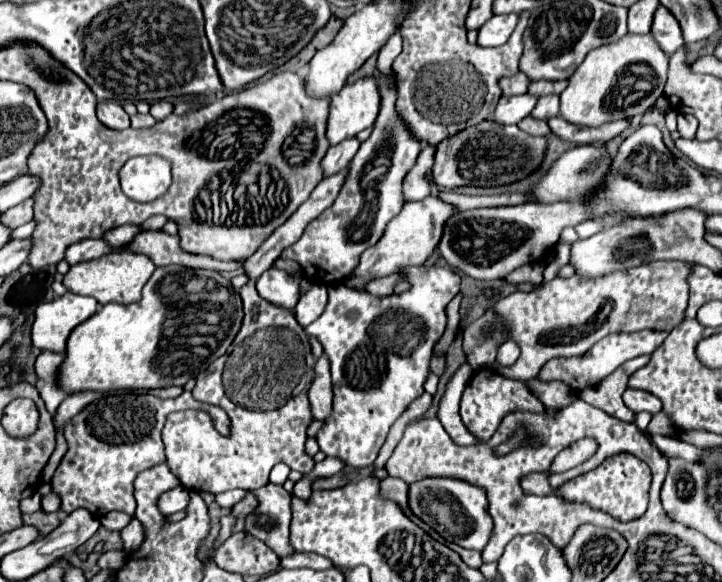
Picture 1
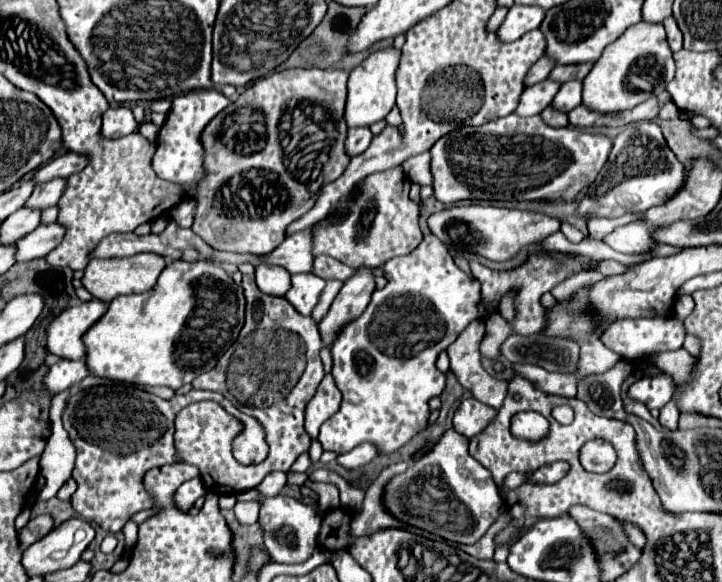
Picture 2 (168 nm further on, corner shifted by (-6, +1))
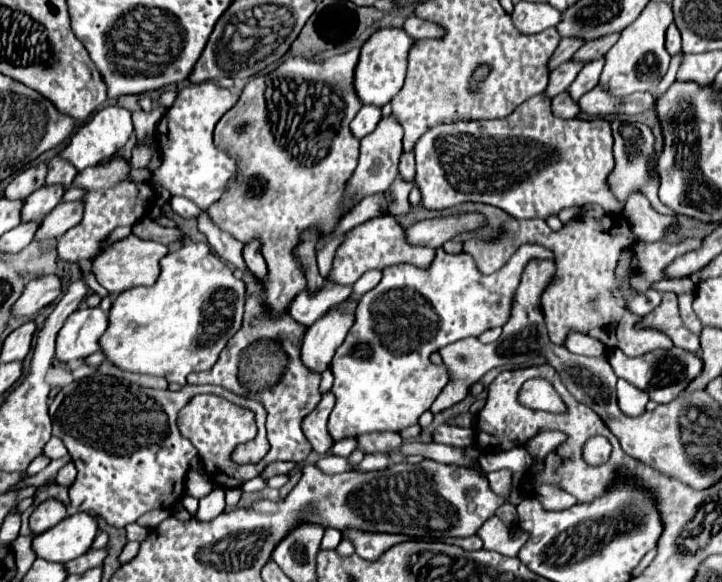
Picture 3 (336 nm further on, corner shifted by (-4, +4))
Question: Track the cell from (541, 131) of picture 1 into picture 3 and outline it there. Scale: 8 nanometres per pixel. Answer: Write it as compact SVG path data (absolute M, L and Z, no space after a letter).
M562 92L552 100L552 112L554 112L554 116L564 118L564 120L576 118L580 114L578 104L568 96L568 92Z

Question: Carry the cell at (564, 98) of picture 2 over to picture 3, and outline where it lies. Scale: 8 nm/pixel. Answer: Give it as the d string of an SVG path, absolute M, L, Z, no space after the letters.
M598 58L598 60L594 60L594 62L588 62L588 64L582 68L582 72L574 78L574 84L570 84L570 88L568 88L572 100L578 102L586 92L590 92L590 90L598 84L602 66L604 66L604 58Z

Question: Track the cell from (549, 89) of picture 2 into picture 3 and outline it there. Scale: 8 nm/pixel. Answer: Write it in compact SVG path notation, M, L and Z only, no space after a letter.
M570 60L570 62L564 62L562 66L558 66L556 70L552 70L544 94L546 94L548 98L554 98L554 96L558 96L560 92L564 92L564 90L570 86L570 82L576 78L576 74L582 70L582 66L584 66L584 64L580 64L580 62L574 64L574 62Z

